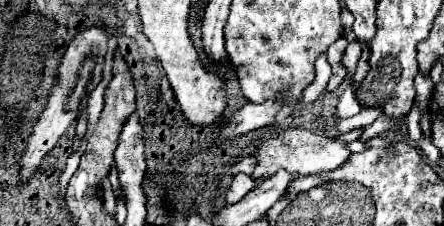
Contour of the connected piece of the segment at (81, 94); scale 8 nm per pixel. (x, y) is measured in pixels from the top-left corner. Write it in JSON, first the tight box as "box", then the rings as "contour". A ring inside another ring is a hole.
{"box":[19,27,107,181],"contour":[[[89,27],[81,33],[77,33],[75,39],[67,45],[65,57],[63,57],[61,67],[59,67],[59,81],[53,87],[47,109],[39,117],[39,121],[37,121],[29,141],[27,141],[25,153],[19,161],[21,163],[21,181],[31,179],[31,175],[39,169],[41,159],[53,149],[53,145],[65,133],[65,129],[87,109],[87,99],[89,99],[91,91],[95,89],[95,85],[101,81],[105,53],[107,53],[107,35],[105,35],[103,27]]]}

